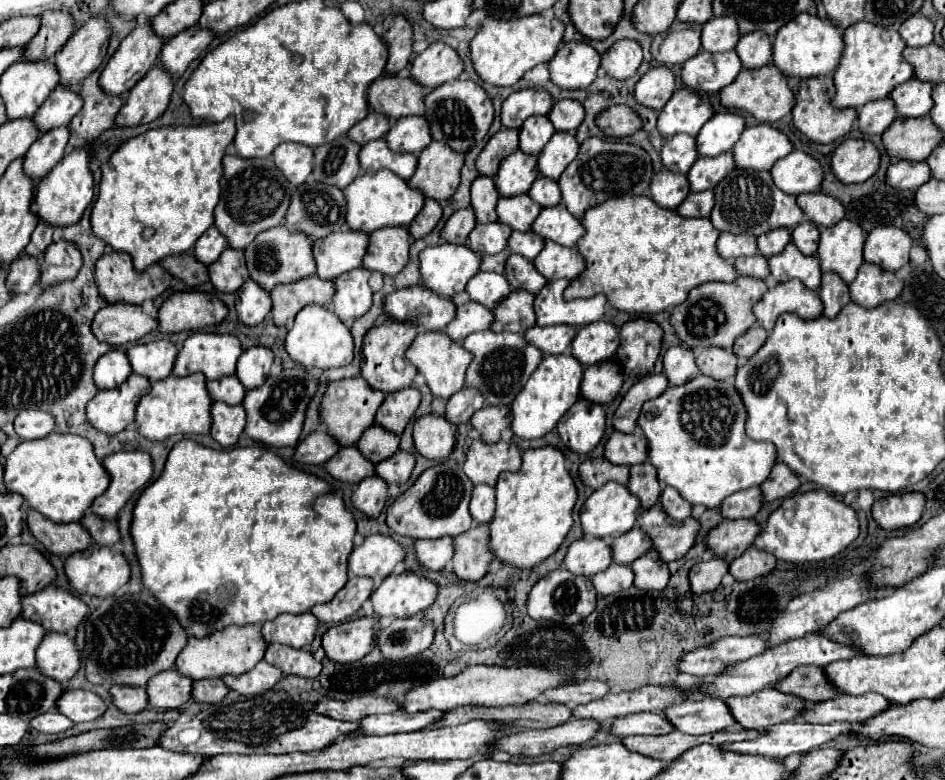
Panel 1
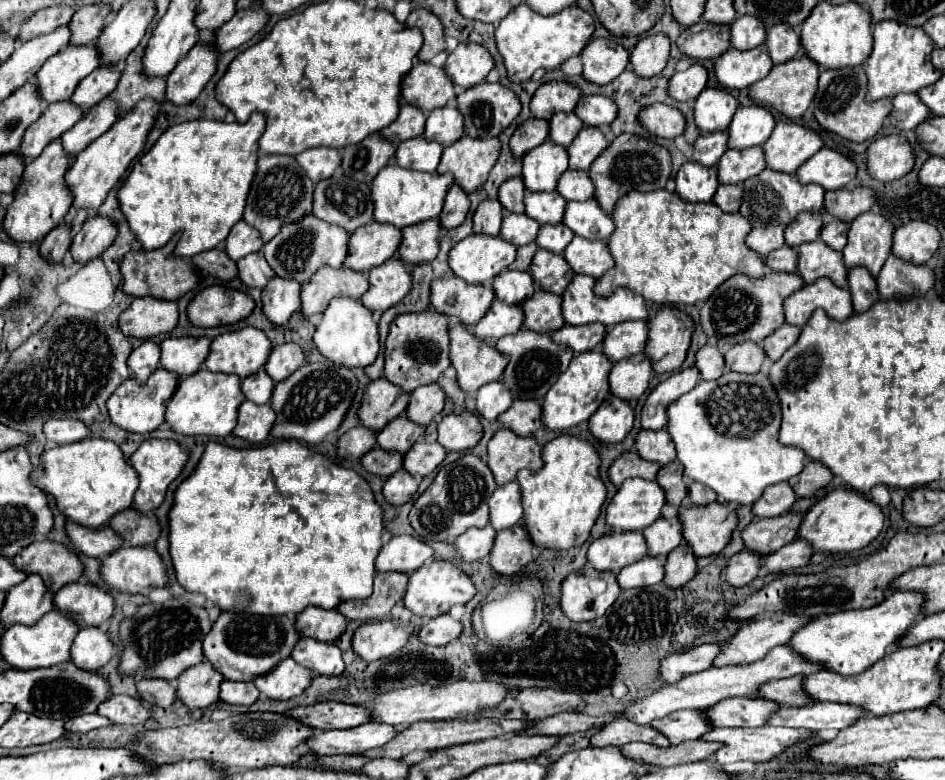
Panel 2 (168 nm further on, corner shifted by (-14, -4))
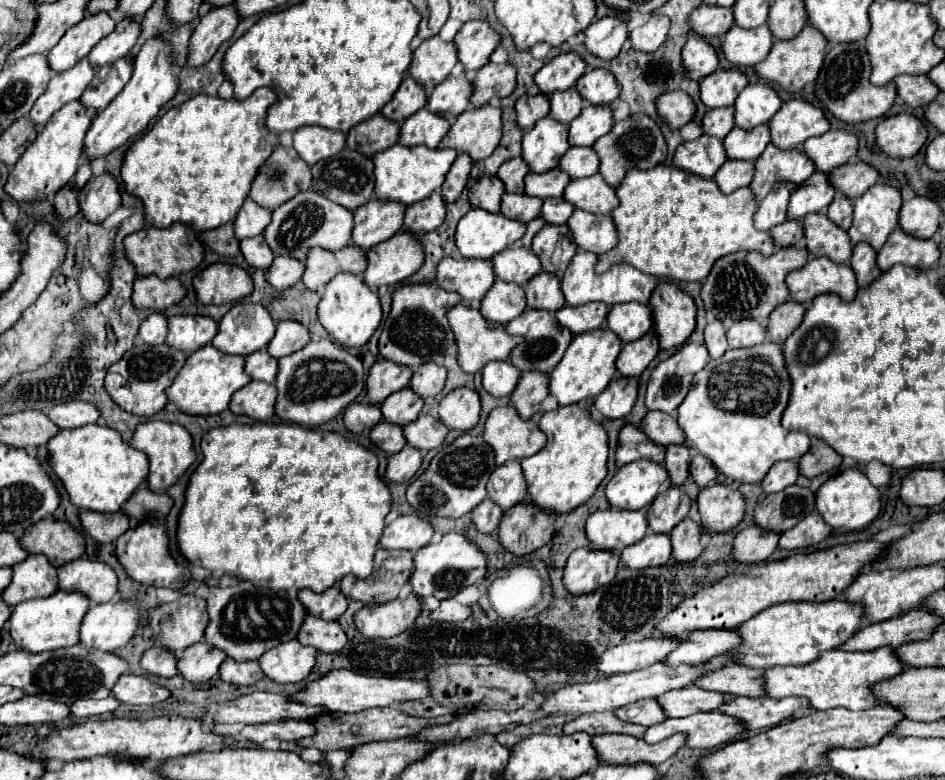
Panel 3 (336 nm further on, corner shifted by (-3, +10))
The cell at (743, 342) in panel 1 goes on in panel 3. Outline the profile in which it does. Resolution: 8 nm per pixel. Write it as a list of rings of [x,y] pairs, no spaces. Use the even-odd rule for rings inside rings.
[[[793,299],[785,301],[783,305],[779,305],[771,313],[769,323],[767,323],[767,337],[769,337],[769,341],[783,343],[801,325],[805,311],[807,311],[805,305],[793,301]]]

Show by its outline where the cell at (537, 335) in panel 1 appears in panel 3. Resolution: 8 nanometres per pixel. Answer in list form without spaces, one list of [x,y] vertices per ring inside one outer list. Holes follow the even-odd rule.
[[[597,301],[591,305],[577,305],[575,309],[571,309],[571,305],[565,305],[555,313],[555,317],[563,327],[567,327],[571,333],[577,335],[577,333],[593,331],[601,327],[607,313],[609,313],[609,307]]]

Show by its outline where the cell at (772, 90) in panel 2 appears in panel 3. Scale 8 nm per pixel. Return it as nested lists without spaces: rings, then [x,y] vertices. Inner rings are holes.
[[[807,25],[797,37],[789,39],[789,41],[775,41],[771,53],[767,55],[765,61],[761,61],[759,65],[755,65],[757,75],[763,81],[771,81],[771,83],[779,83],[781,87],[785,87],[791,93],[797,93],[803,89],[805,83],[815,81],[821,65],[823,65],[823,57],[825,57],[825,49],[827,49],[827,39],[823,37],[823,33],[819,33],[817,29],[811,29],[811,25]]]

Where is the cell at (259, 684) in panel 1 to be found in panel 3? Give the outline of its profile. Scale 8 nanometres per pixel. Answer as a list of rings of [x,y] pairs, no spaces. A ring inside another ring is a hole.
[[[291,639],[263,653],[259,663],[269,679],[277,683],[297,683],[303,681],[313,669],[315,655],[315,649],[299,645],[297,639]]]

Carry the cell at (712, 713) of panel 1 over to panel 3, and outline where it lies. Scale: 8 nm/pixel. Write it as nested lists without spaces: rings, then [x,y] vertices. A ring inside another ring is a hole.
[[[643,699],[643,701],[635,701],[631,705],[623,705],[619,709],[613,711],[621,721],[627,723],[639,723],[643,727],[651,727],[659,721],[665,719],[661,707],[657,705],[655,699]]]

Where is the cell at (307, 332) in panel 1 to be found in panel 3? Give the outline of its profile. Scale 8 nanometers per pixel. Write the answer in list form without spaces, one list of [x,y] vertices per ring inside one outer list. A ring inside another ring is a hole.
[[[339,273],[337,277],[333,277],[329,281],[329,285],[323,291],[323,297],[319,301],[321,325],[329,331],[329,335],[335,341],[339,341],[341,345],[347,345],[347,347],[365,345],[371,339],[371,335],[375,333],[375,329],[379,327],[381,317],[383,317],[383,309],[381,309],[377,291],[369,289],[359,275]]]

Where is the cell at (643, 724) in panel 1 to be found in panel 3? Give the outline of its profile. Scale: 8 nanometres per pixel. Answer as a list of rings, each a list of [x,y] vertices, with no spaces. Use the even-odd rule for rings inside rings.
[[[587,713],[563,725],[565,735],[573,735],[577,731],[585,731],[591,737],[601,735],[601,733],[625,733],[633,737],[643,737],[645,727],[635,725],[635,723],[623,723],[613,713]]]

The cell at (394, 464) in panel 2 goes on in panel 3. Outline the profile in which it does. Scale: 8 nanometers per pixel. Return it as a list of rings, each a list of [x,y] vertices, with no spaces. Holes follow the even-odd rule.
[[[379,421],[373,431],[371,431],[371,441],[383,449],[387,455],[399,453],[407,441],[403,437],[403,429],[399,429],[399,425],[391,425],[389,421]]]

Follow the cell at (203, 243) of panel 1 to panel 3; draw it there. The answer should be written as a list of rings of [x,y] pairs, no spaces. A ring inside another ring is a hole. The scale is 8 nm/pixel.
[[[247,199],[239,211],[239,217],[235,219],[235,233],[239,239],[255,237],[263,233],[263,229],[267,229],[269,223],[271,223],[271,211]]]

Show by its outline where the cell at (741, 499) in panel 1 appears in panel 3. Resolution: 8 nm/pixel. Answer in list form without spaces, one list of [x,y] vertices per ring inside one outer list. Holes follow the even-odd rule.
[[[795,459],[779,461],[769,469],[765,479],[761,481],[761,487],[765,493],[777,493],[777,491],[783,491],[785,487],[793,485],[797,481],[797,477],[799,477],[799,461],[795,461]]]

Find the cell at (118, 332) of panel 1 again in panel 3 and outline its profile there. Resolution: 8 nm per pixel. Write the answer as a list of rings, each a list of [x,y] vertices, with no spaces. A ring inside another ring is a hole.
[[[147,275],[147,277],[137,277],[133,285],[133,305],[137,309],[165,311],[171,305],[179,303],[185,295],[187,289],[177,277],[159,279],[157,275]]]

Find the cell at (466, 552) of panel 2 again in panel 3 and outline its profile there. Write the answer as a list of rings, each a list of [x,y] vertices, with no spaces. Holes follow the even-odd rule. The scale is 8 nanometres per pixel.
[[[485,499],[483,503],[479,503],[479,507],[475,507],[475,511],[471,513],[471,519],[479,531],[493,533],[499,527],[501,515],[503,515],[503,509],[499,509],[499,505],[495,505],[495,501]]]

